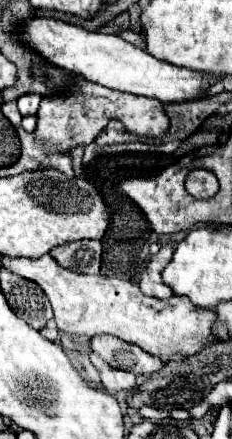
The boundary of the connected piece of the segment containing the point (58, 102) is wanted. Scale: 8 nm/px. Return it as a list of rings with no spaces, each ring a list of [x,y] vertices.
[[[78,76],[70,82],[66,92],[56,96],[44,96],[36,116],[38,116],[38,126],[34,134],[44,144],[44,148],[52,152],[72,150],[78,144],[90,144],[104,130],[104,124],[112,118],[124,122],[126,130],[130,130],[136,136],[160,138],[168,130],[168,116],[164,112],[162,102],[96,86],[92,82],[84,82]]]

